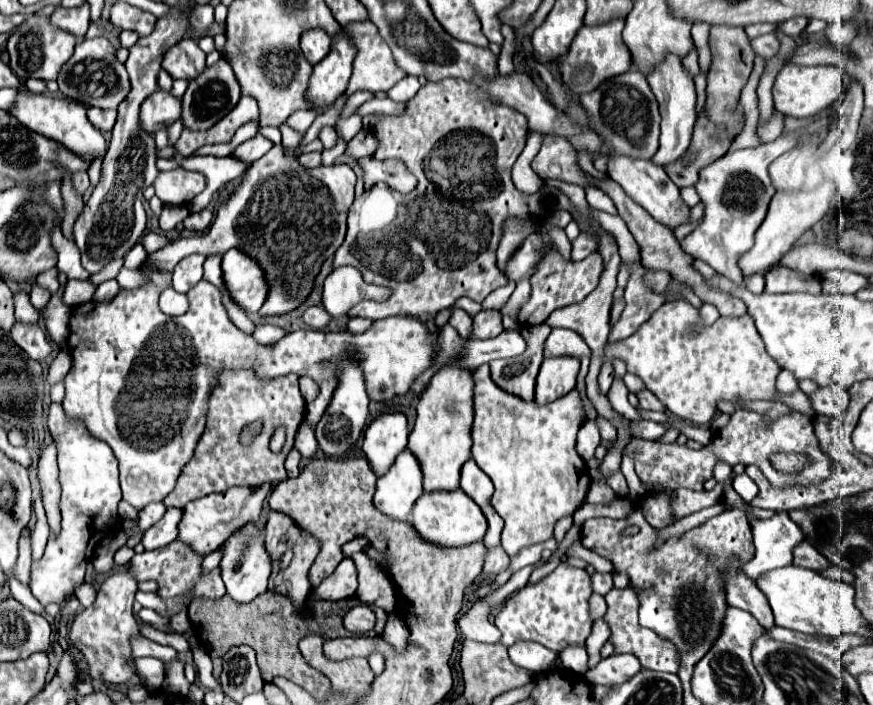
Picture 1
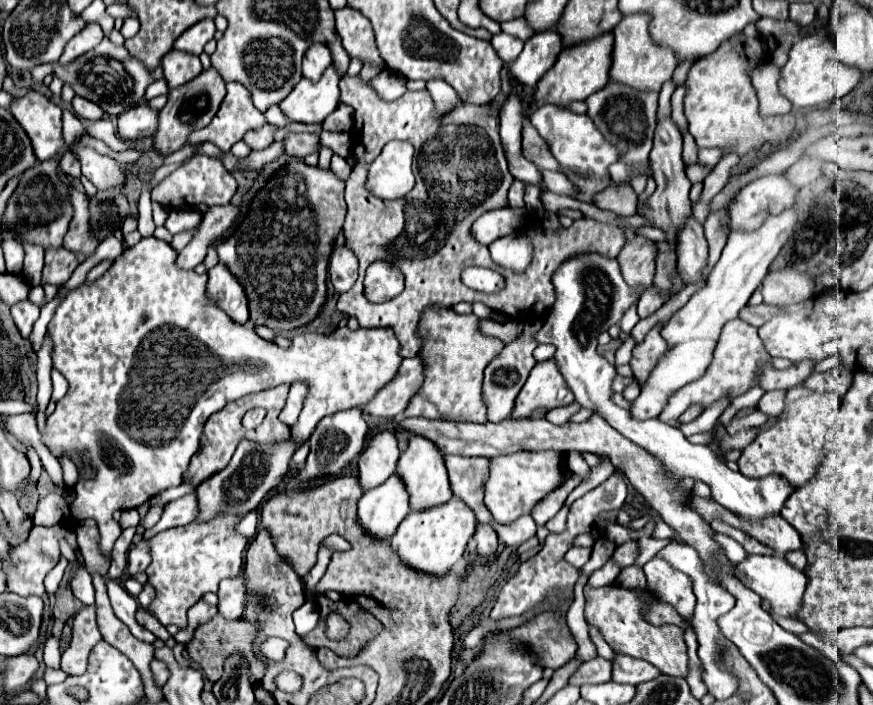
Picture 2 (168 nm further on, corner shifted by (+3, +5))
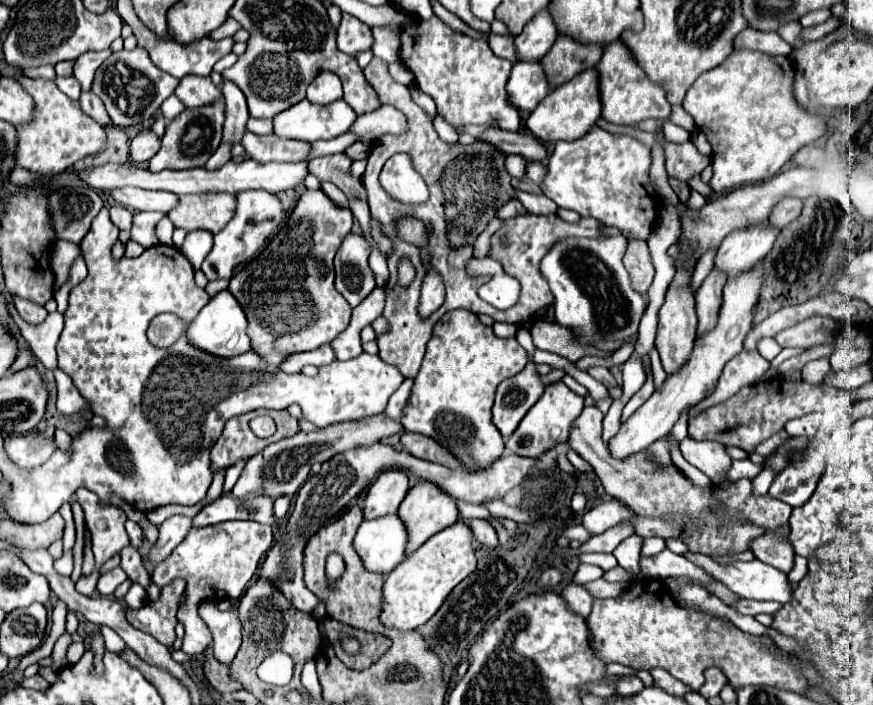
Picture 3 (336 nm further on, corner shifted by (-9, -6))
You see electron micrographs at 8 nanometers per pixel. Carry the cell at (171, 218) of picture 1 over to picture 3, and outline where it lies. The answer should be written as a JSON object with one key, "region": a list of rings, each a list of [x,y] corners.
{"region":[[[192,231],[192,233],[186,235],[186,241],[184,241],[180,251],[186,255],[186,259],[198,271],[204,257],[210,253],[210,249],[212,249],[212,233],[208,233],[208,231]]]}

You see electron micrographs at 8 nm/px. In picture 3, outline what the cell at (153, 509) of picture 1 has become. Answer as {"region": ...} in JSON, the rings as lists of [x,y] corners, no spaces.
{"region":[[[241,460],[236,464],[226,469],[224,480],[224,491],[230,491],[234,487],[236,481],[241,475],[241,472],[246,464],[246,460]]]}

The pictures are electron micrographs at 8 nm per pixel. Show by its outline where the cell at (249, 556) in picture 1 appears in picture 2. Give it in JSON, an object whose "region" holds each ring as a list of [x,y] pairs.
{"region":[[[244,568],[240,570],[238,576],[222,580],[220,590],[218,590],[218,612],[230,620],[236,620],[244,612],[244,602],[246,602],[246,588],[248,588],[248,578],[244,574]]]}

